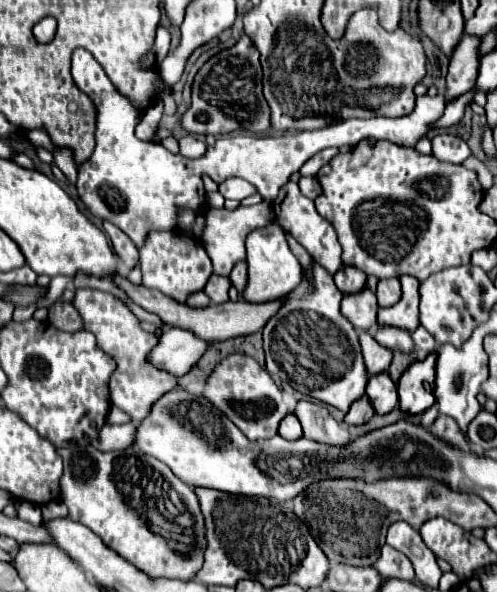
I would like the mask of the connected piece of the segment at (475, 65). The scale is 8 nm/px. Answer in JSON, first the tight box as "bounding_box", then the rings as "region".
{"bounding_box":[447,34,481,100],"region":[[[463,34],[459,44],[455,46],[447,74],[447,100],[475,88],[479,74],[479,46],[481,38],[471,34]]]}

